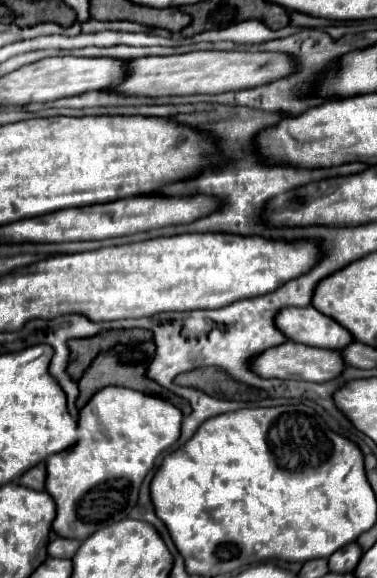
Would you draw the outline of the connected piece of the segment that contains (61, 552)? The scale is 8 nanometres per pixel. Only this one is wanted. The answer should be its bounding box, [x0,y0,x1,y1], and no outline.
[49,538,79,558]

